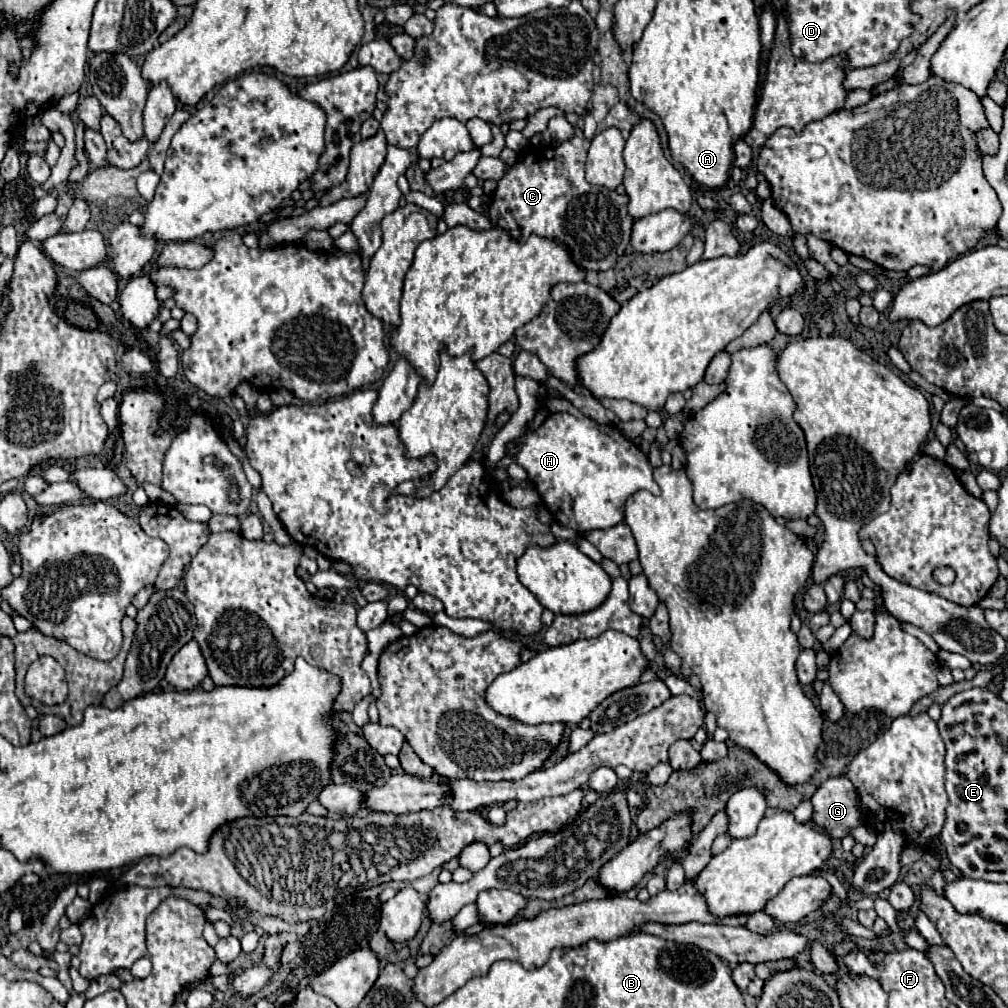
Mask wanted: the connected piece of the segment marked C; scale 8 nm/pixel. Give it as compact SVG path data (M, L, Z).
M573 125L575 133L569 141L559 143L557 147L547 147L547 145L527 145L515 165L505 171L505 177L499 181L495 189L495 201L491 203L489 209L489 219L503 229L511 231L513 237L519 241L525 241L531 233L539 237L557 237L561 239L571 255L573 261L583 267L585 271L605 271L615 265L615 261L627 251L629 239L631 239L631 227L633 227L633 217L627 213L627 195L619 195L617 191L611 191L607 187L597 187L585 181L585 157L589 149L589 139L585 139L581 127Z

